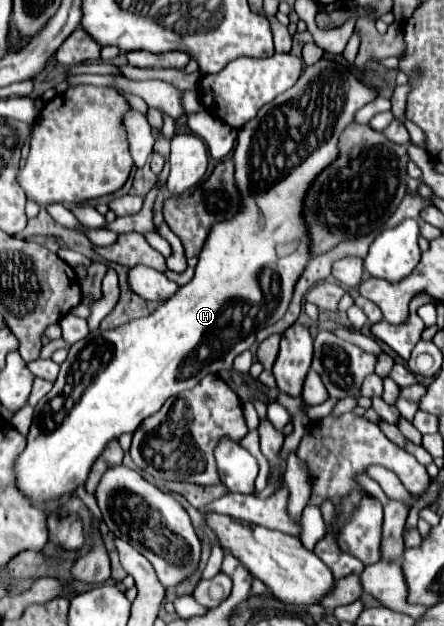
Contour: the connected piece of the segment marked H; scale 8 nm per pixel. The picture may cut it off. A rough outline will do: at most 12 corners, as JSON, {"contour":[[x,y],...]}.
{"contour":[[322,57],[238,131],[194,279],[68,349],[34,505],[232,369],[310,259],[306,191],[378,91]]}

